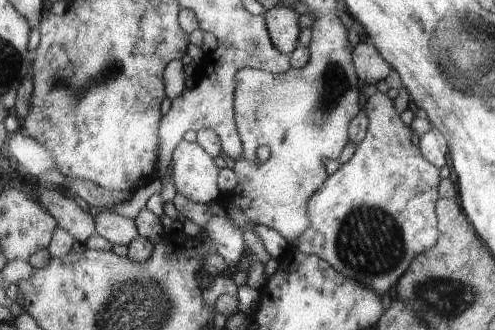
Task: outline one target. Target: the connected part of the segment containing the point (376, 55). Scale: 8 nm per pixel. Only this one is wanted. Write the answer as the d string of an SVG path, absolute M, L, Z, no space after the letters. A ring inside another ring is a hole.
M360 42L355 47L353 60L362 84L380 83L395 70L394 66L384 59L380 50L371 42Z

